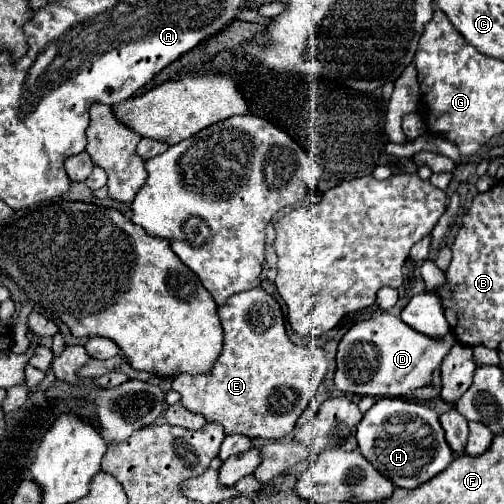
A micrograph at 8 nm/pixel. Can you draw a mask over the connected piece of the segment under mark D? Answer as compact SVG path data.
M389 312L373 314L357 322L341 338L337 348L335 386L343 392L361 396L407 396L431 382L433 372L441 368L443 358L455 344L457 338L451 332L445 338L429 338Z

